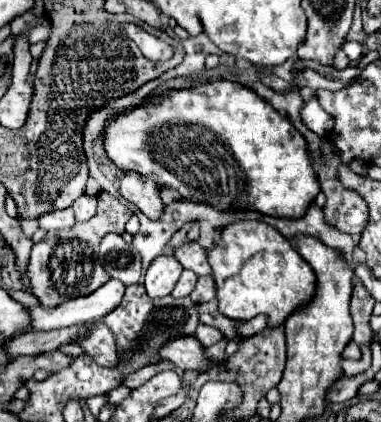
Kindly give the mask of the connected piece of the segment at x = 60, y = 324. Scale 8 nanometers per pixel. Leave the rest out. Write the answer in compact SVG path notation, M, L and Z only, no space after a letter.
M111 278L91 296L67 300L57 308L29 308L31 326L33 330L57 330L75 324L85 324L91 320L101 320L103 316L107 316L107 312L113 312L119 306L119 300L123 300L123 292L125 286L119 280Z

